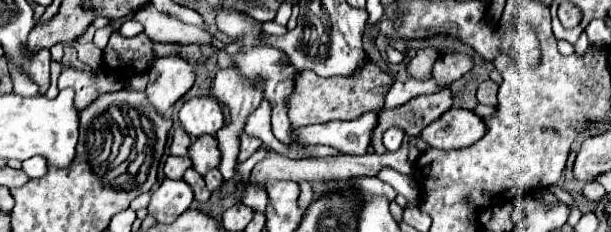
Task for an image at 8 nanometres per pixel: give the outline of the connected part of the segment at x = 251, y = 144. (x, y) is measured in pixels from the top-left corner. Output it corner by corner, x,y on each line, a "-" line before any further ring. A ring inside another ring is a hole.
243,134
241,136
241,152
239,152
239,160
237,162
245,162
263,142
259,138
253,138
249,134

